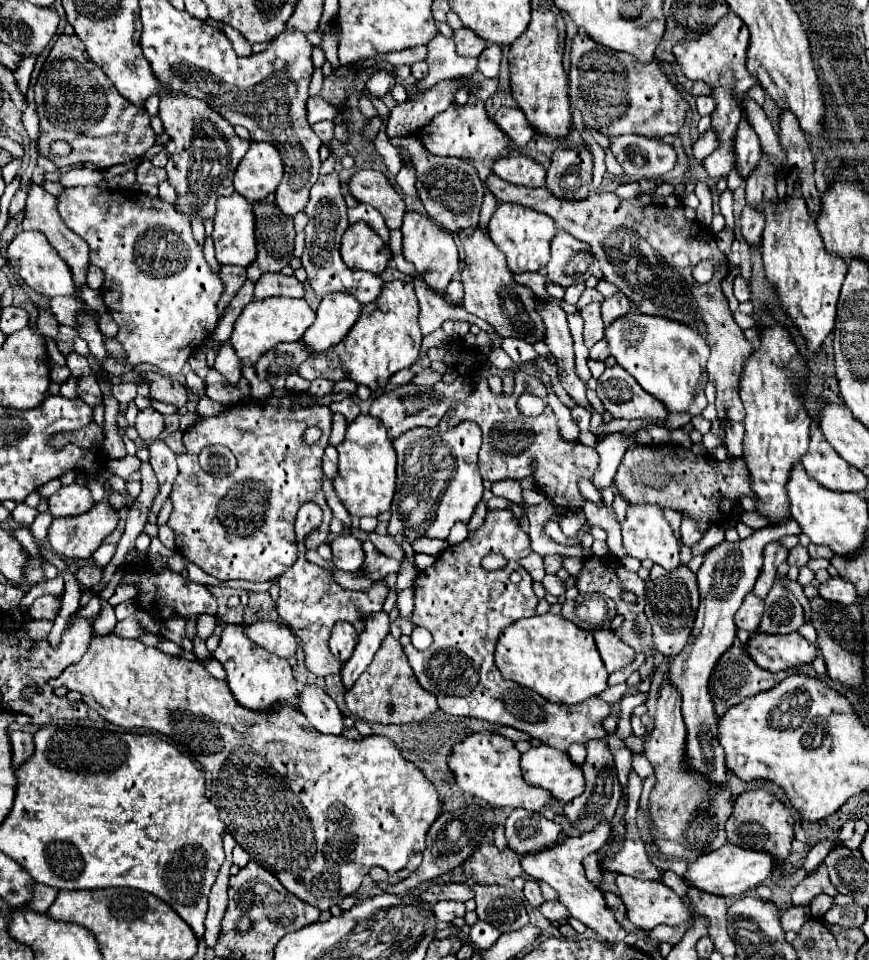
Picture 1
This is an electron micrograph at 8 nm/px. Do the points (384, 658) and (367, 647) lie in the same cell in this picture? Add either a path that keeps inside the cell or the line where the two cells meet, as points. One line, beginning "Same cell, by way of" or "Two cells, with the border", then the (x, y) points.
Two cells, with the border (346, 690), (349, 690), (353, 683), (363, 674), (363, 671), (374, 659), (375, 653), (381, 647), (381, 643), (387, 638), (387, 635), (390, 635)

